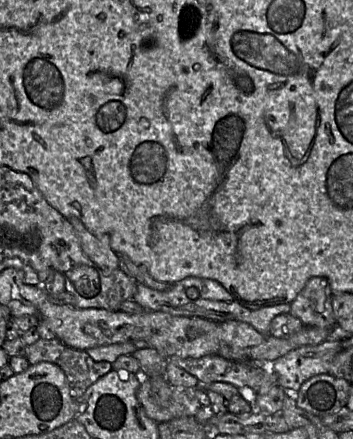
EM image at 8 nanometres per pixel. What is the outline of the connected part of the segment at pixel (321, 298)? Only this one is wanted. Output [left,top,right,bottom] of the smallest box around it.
[290,277,336,329]

